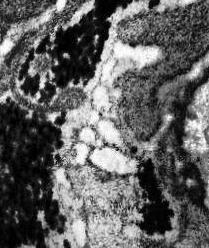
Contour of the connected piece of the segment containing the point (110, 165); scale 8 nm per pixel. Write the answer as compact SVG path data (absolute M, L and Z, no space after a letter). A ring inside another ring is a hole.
M115 146L95 148L89 156L89 162L101 172L111 176L133 176L133 174L139 174L139 166L141 166L139 158L125 154Z

